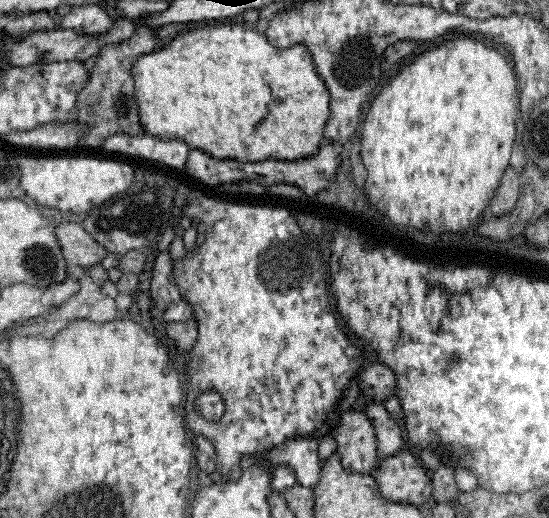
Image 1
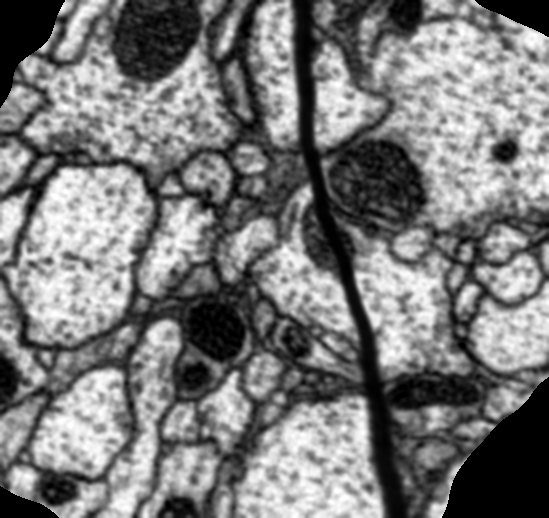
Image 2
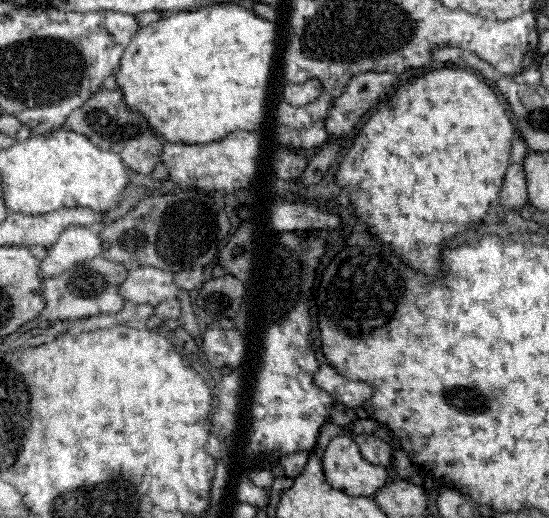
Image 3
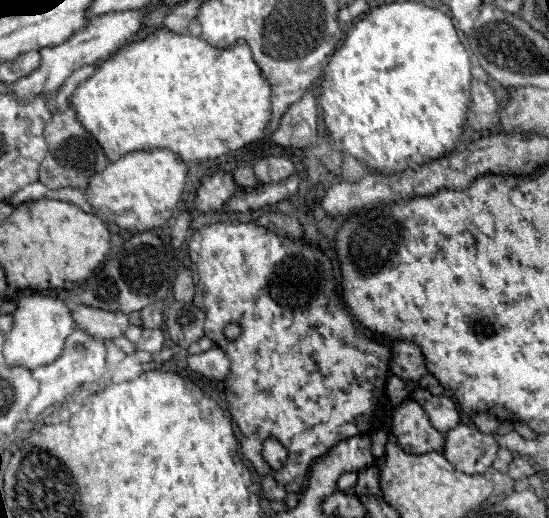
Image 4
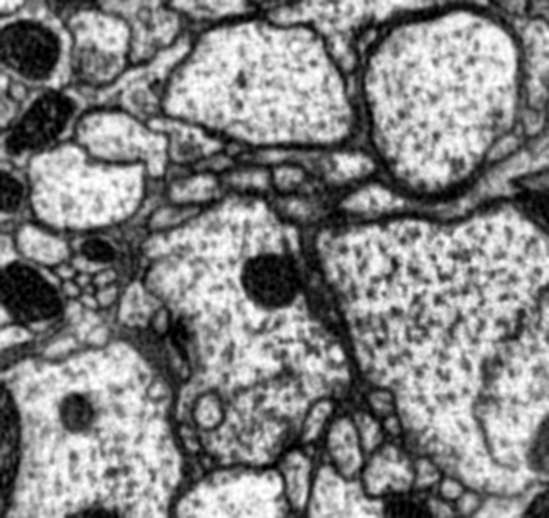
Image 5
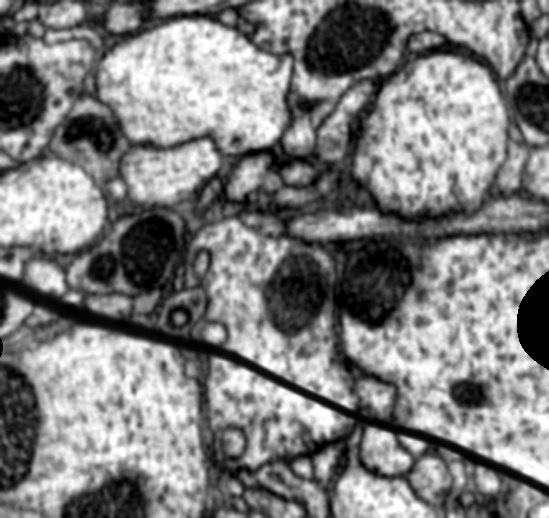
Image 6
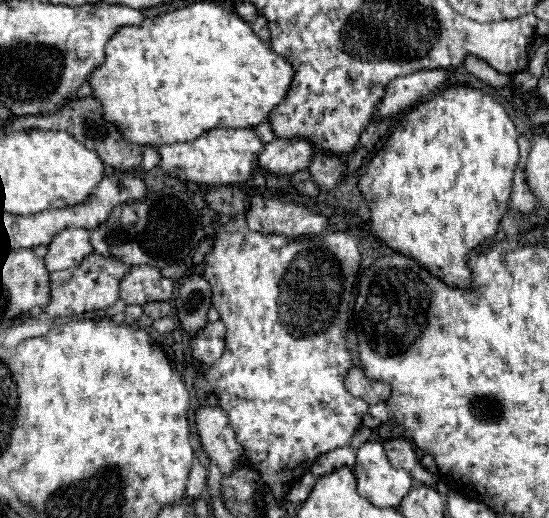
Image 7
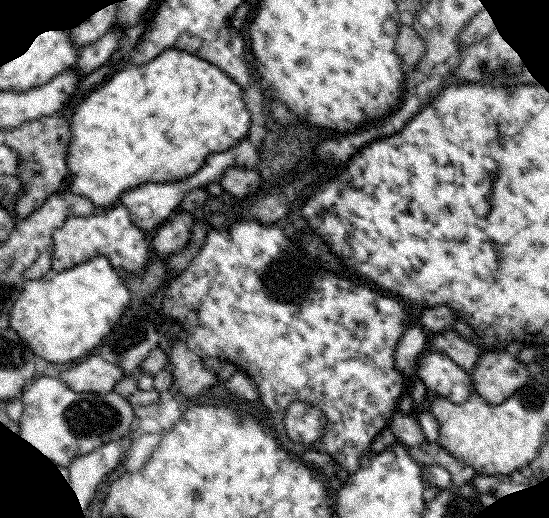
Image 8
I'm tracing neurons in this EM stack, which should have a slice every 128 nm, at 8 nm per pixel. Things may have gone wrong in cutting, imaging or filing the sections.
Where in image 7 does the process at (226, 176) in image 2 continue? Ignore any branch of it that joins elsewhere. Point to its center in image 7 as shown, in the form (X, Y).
(281, 157)

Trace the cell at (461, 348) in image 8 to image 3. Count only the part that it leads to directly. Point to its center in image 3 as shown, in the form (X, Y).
(378, 453)

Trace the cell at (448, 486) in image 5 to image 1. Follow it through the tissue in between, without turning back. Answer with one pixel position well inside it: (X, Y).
(467, 480)

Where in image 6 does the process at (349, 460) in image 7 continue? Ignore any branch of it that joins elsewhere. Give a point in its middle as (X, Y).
(326, 462)

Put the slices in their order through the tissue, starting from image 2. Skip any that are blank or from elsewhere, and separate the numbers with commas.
2, 7, 3, 6, 4, 1, 8, 5

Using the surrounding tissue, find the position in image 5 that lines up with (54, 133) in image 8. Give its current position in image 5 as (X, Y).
(162, 31)

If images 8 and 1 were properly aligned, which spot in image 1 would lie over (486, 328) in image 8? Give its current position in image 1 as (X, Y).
(414, 419)

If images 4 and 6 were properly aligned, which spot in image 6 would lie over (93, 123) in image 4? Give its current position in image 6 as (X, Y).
(124, 96)

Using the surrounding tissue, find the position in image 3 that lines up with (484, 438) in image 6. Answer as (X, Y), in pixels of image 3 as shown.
(468, 439)

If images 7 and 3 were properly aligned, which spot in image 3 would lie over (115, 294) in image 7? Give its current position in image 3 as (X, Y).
(134, 297)

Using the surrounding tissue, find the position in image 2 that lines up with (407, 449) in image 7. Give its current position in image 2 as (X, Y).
(493, 241)

